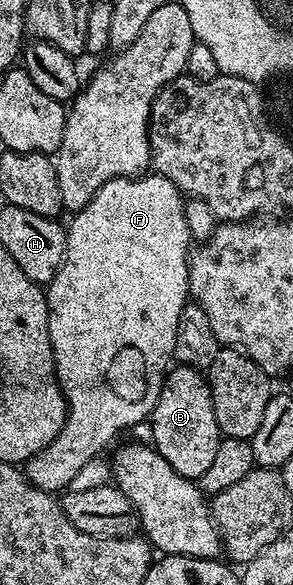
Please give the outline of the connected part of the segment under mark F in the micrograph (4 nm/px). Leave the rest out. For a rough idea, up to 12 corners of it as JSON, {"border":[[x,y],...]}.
{"border":[[115,179],[47,284],[43,491],[151,416],[189,302],[185,200]]}

